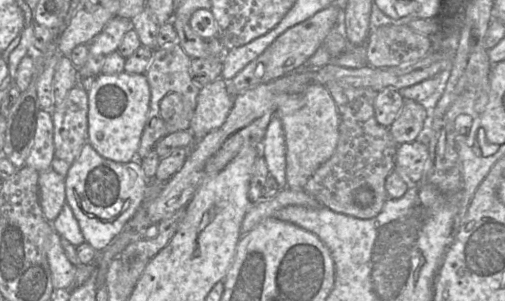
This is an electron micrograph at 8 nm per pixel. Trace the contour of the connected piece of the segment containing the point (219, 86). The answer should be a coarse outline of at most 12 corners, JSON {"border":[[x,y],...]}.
{"border":[[222,77],[201,87],[190,122],[196,140],[233,108]]}

